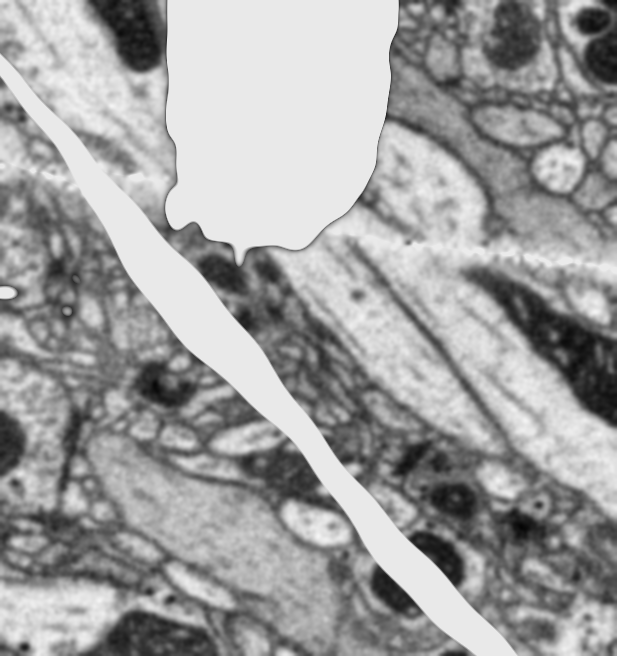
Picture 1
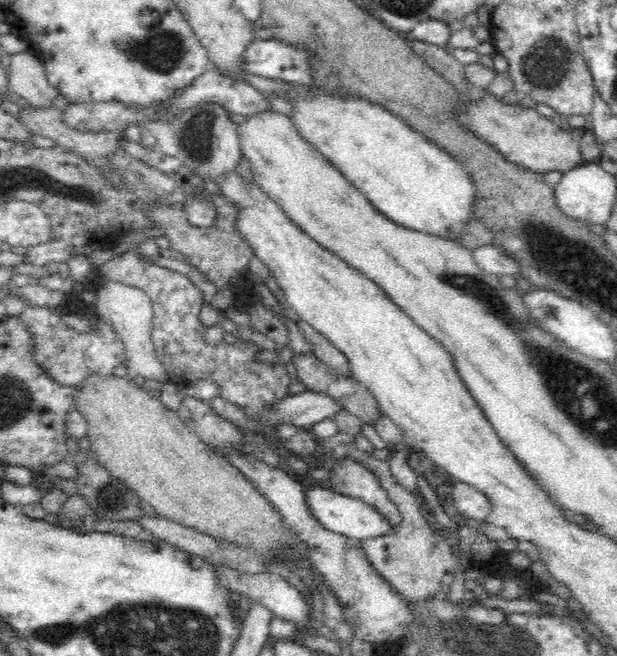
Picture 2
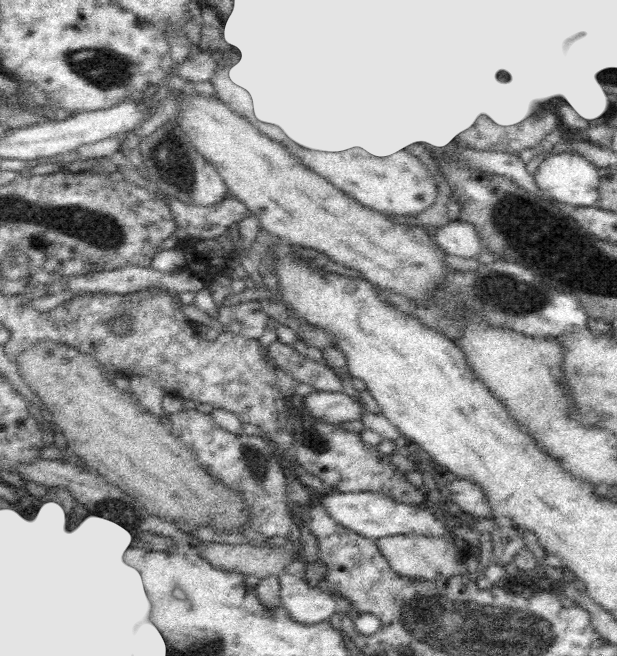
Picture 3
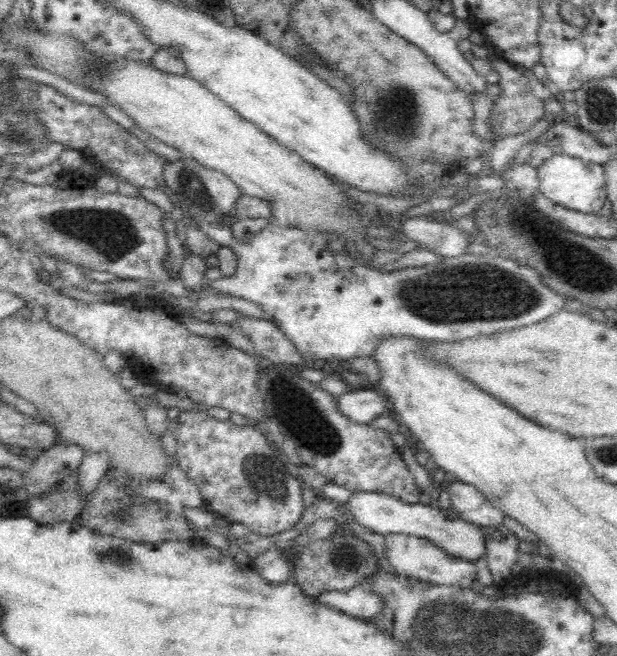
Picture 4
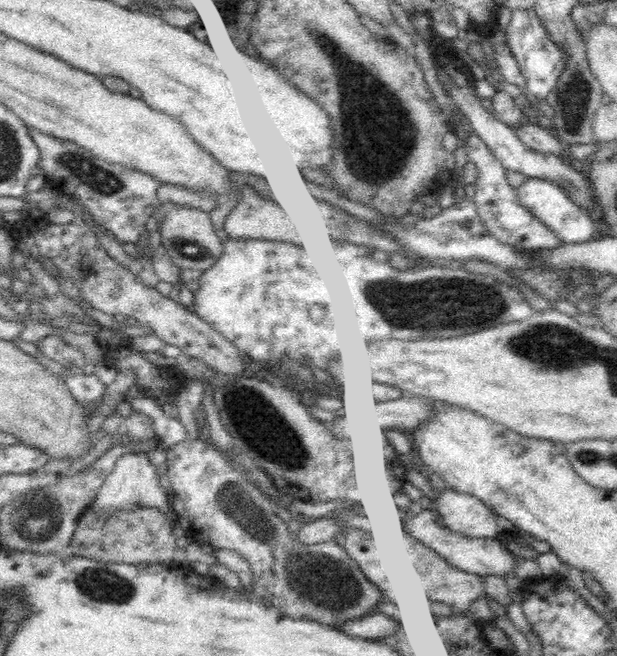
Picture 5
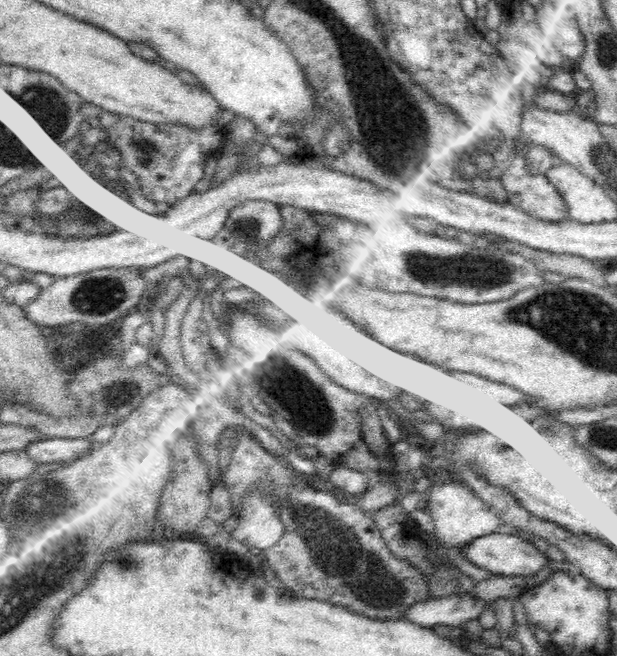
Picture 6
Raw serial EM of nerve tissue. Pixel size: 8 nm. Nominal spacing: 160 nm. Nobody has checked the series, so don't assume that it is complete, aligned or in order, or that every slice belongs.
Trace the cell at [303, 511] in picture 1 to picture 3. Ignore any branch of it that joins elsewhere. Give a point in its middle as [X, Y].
[371, 515]

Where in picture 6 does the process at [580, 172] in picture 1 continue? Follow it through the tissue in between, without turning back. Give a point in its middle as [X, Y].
[587, 202]

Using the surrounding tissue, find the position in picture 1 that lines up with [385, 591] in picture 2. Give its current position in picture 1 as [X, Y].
[385, 602]

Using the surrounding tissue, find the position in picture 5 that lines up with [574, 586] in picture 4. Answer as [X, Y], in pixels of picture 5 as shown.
[576, 592]

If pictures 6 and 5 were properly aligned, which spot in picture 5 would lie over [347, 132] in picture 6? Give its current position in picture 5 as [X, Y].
[332, 151]

